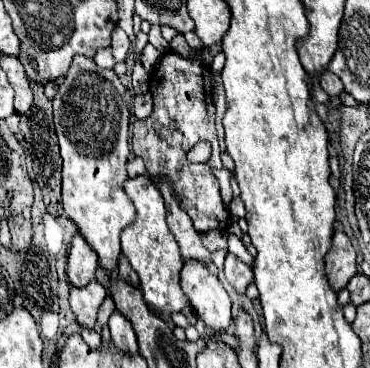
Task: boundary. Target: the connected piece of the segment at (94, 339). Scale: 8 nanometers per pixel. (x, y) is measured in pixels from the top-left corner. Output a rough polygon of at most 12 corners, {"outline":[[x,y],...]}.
{"outline":[[100,327],[88,331],[82,329],[80,335],[90,349],[100,347]]}

